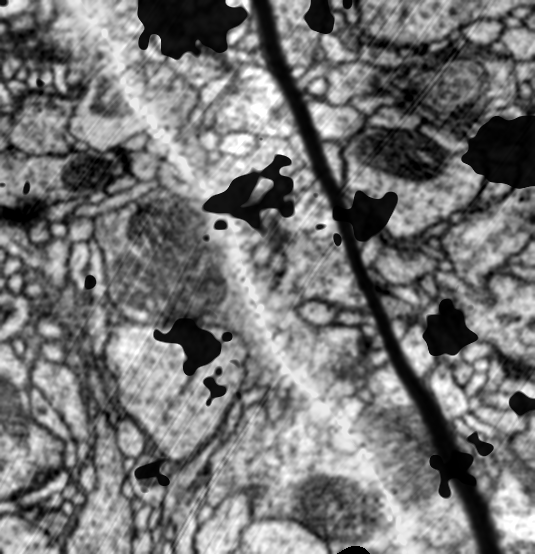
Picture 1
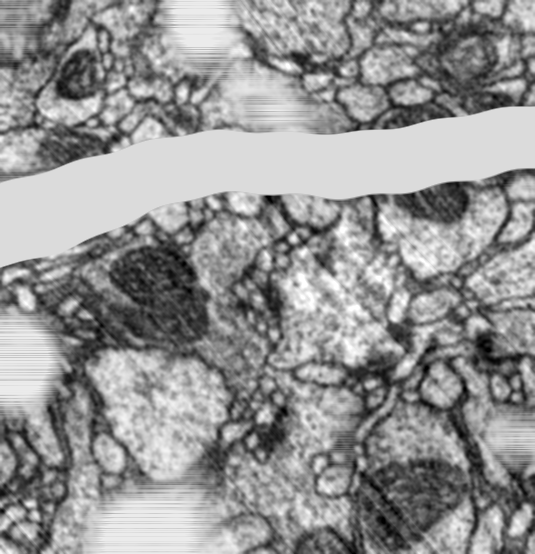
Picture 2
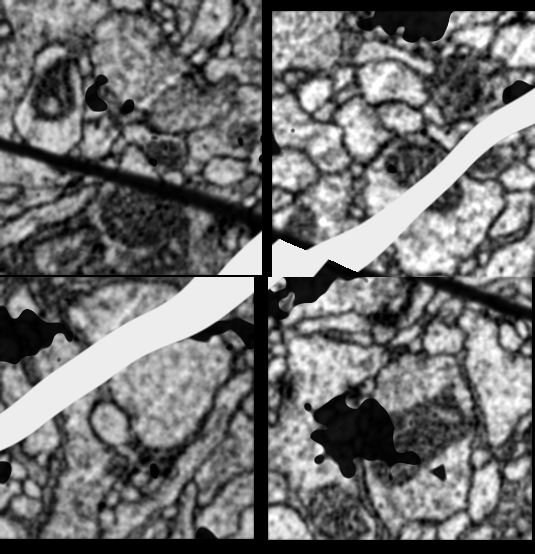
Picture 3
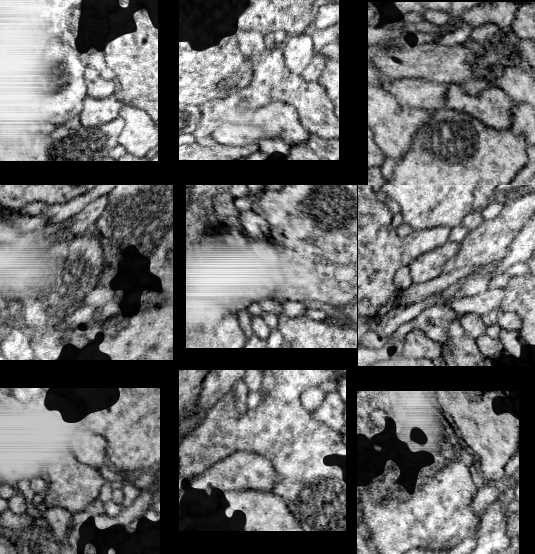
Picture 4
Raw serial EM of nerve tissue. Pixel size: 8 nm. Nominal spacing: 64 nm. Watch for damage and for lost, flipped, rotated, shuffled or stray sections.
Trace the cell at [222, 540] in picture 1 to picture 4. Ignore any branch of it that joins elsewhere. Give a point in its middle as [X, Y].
[240, 472]

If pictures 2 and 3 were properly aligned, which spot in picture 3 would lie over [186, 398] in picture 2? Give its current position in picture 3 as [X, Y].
[181, 359]

